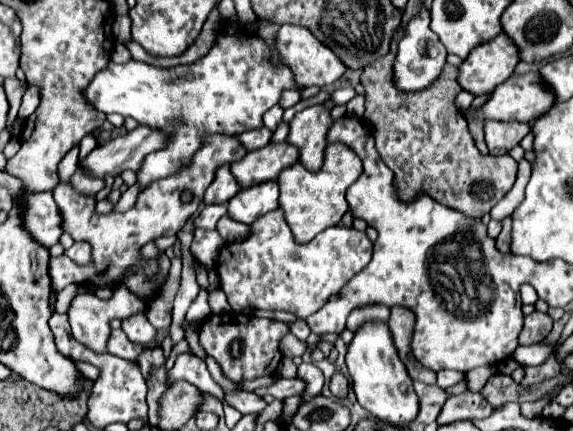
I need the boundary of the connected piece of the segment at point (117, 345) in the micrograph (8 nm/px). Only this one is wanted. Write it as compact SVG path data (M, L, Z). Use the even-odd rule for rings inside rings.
M114 329L114 331L110 333L110 343L108 343L106 349L108 349L112 355L116 355L116 357L136 361L138 353L140 353L144 347L132 343L132 341L126 337L126 333L124 333L122 329Z

